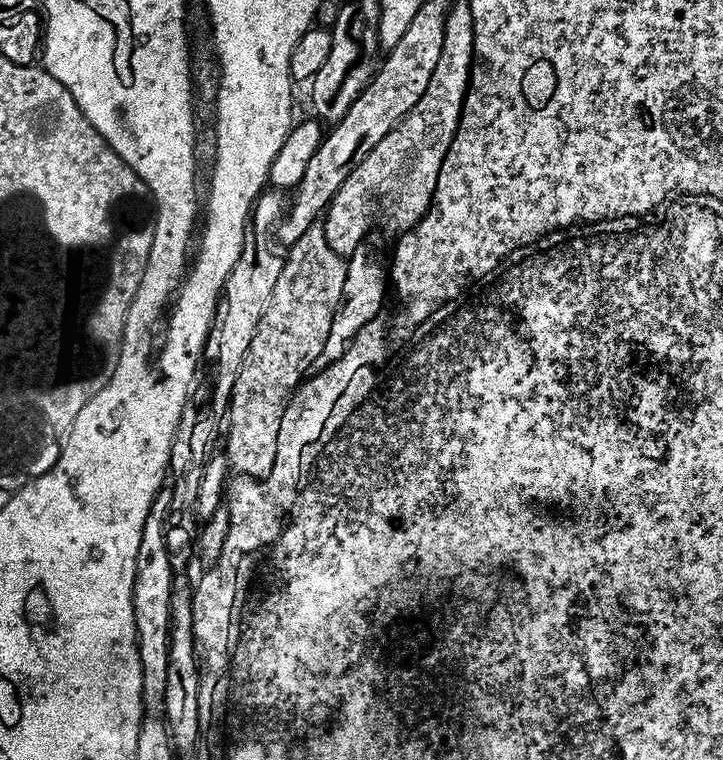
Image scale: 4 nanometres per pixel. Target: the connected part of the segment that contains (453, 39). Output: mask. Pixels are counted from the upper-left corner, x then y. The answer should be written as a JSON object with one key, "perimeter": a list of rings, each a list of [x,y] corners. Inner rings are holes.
{"perimeter":[[[453,3],[444,20],[444,37],[442,38],[442,54],[438,58],[438,66],[434,66],[434,74],[426,86],[426,94],[418,98],[414,110],[410,110],[392,127],[390,134],[362,158],[362,162],[342,182],[338,194],[328,204],[328,211],[322,217],[322,227],[326,234],[326,242],[342,257],[349,257],[357,248],[365,243],[364,228],[368,228],[381,216],[388,220],[392,228],[407,230],[416,225],[428,213],[432,204],[432,195],[436,189],[438,170],[444,161],[444,155],[450,150],[454,134],[458,130],[460,115],[464,109],[464,95],[468,93],[472,75],[472,9],[467,3]]]}

